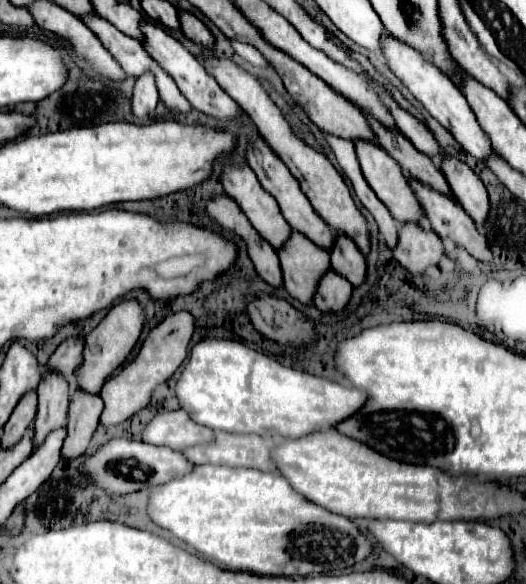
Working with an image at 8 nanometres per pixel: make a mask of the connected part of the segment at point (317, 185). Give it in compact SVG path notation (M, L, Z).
M196 55L196 59L204 65L204 69L218 81L218 85L252 117L252 121L256 123L256 127L260 129L260 133L264 135L264 139L268 141L268 145L274 149L274 153L286 163L286 167L290 169L290 173L296 177L296 181L300 183L302 193L310 199L314 211L336 231L336 233L344 233L346 237L350 237L356 247L360 249L360 253L366 257L370 253L370 235L368 235L368 223L364 219L364 215L360 213L360 209L356 207L348 185L344 183L342 175L336 171L336 167L322 155L316 153L312 147L306 147L304 141L300 141L292 131L290 125L286 123L286 119L282 117L280 109L274 105L274 101L268 97L268 93L262 89L262 85L258 83L256 77L252 77L248 71L244 71L242 67L238 67L232 59L224 59L224 57L216 57L216 55Z

